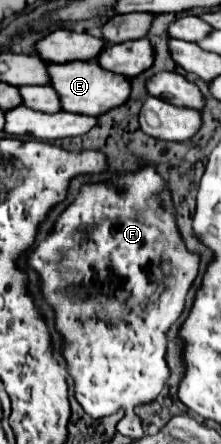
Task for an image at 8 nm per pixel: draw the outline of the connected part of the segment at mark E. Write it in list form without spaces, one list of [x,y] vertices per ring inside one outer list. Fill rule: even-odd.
[[[77,60],[77,62],[67,62],[67,64],[49,64],[49,76],[51,76],[51,86],[59,92],[63,110],[75,112],[75,114],[87,114],[87,116],[97,118],[103,112],[109,112],[111,108],[117,108],[119,104],[125,104],[129,94],[131,94],[129,78],[101,68],[97,60],[91,60],[91,62]]]

